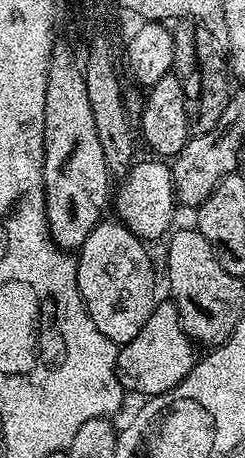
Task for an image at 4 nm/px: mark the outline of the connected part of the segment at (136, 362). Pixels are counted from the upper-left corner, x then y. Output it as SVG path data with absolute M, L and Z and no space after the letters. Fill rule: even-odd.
M160 299L149 314L149 322L141 326L141 334L137 334L133 342L120 347L117 366L124 393L136 392L142 398L150 398L173 390L173 386L181 383L197 363L195 351L196 345L179 321L179 311L175 309L174 300Z

